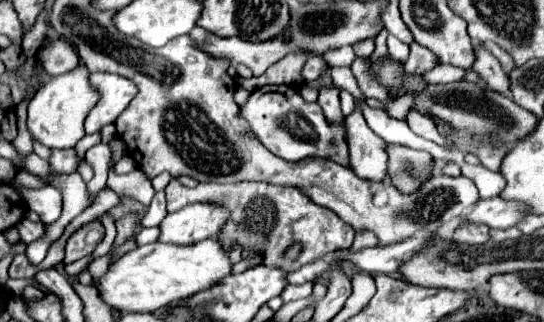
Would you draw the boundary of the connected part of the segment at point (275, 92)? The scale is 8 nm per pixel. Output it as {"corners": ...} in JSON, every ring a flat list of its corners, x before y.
{"corners":[[278,84,254,90,250,100,242,106,242,116,248,120,252,132,260,138,260,142,272,154,288,162,298,162,308,156,320,156,348,166,346,130,342,126,330,126,322,114,322,108,318,104,306,102,294,86]]}

